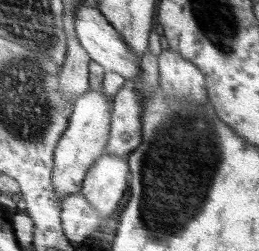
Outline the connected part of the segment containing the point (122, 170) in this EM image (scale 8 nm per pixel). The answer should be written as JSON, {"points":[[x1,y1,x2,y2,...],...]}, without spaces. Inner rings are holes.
{"points":[[104,152,84,180,82,194,101,214,101,222,109,218,124,196,128,186,128,158,128,153,116,155]]}

